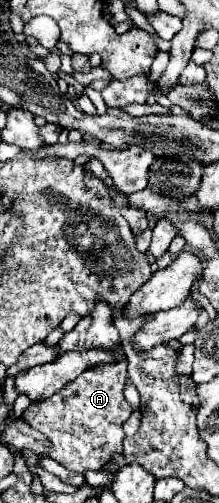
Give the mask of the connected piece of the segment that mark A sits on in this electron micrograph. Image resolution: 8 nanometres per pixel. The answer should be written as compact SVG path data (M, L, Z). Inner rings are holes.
M127 361L87 369L49 399L43 399L41 403L31 403L31 407L23 413L23 419L51 439L51 459L75 473L85 473L89 467L97 471L115 453L123 451L123 421L133 411L123 397L125 379Z

